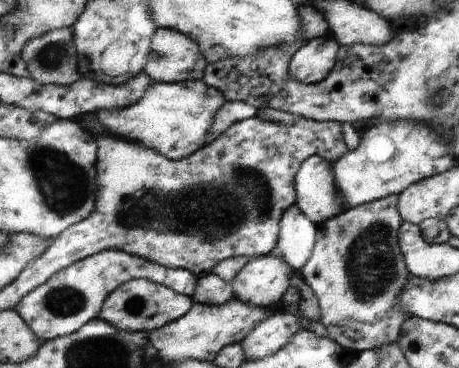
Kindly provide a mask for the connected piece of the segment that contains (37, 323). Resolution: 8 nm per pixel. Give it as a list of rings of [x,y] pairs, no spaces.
[[[113,248],[85,257],[83,260],[78,260],[75,264],[71,264],[71,266],[60,270],[47,283],[41,284],[40,287],[26,294],[21,299],[21,304],[16,310],[21,313],[21,316],[28,323],[29,328],[36,333],[36,336],[41,342],[59,339],[63,336],[72,335],[73,332],[79,331],[84,324],[96,319],[99,316],[99,312],[101,312],[103,302],[105,302],[105,299],[113,290],[117,290],[121,284],[128,283],[129,280],[138,278],[153,281],[155,284],[165,285],[167,288],[175,289],[177,292],[190,297],[193,296],[199,279],[187,269],[167,268],[165,265],[157,264],[157,261],[145,260],[145,257],[121,252],[121,250],[115,250]]]

